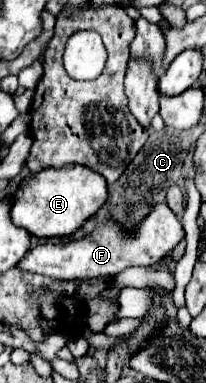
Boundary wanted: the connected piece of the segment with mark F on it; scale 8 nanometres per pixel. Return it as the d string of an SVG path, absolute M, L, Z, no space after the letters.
M157 203L135 227L123 227L115 217L107 217L107 221L101 221L93 233L77 241L37 245L35 249L31 249L31 253L27 253L27 257L23 257L23 261L19 261L19 267L53 279L115 277L127 267L153 265L161 257L169 255L183 239L183 235L185 231L177 215L167 207L167 203Z

